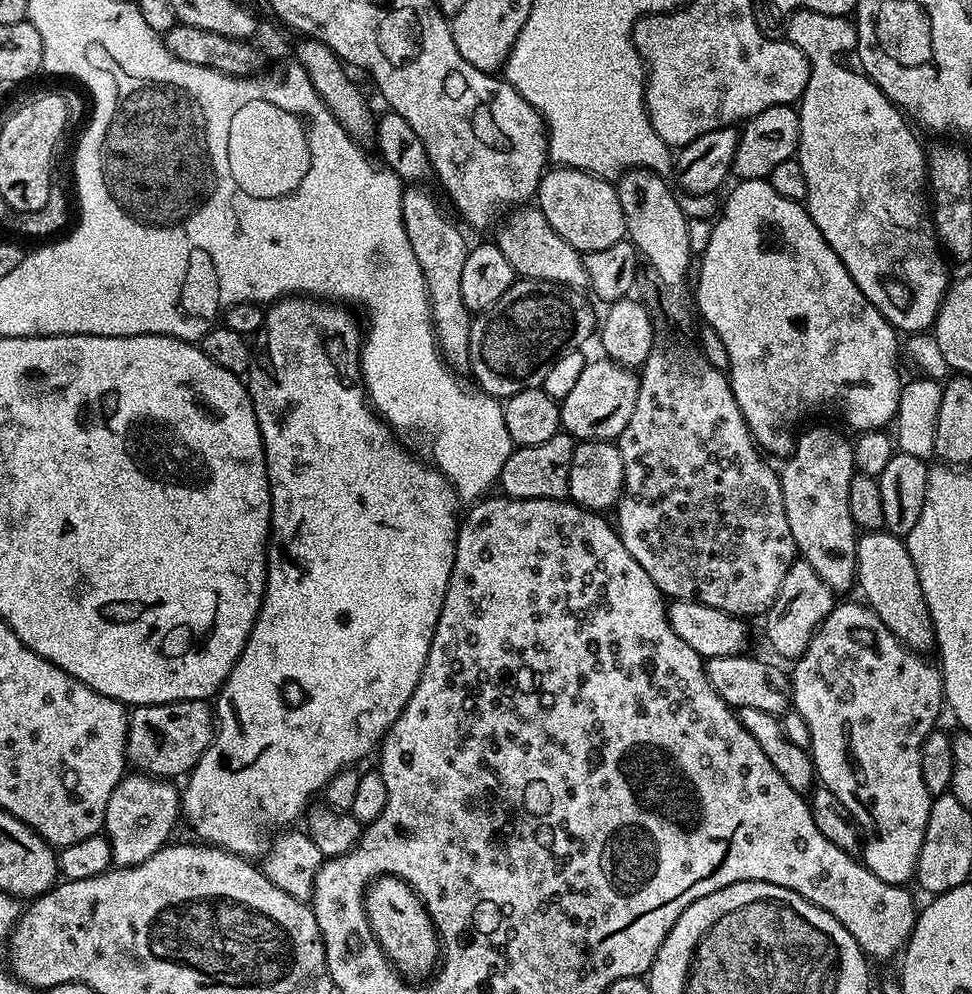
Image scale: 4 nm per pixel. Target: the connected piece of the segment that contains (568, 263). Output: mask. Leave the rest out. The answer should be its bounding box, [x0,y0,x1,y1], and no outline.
[494,206,588,290]

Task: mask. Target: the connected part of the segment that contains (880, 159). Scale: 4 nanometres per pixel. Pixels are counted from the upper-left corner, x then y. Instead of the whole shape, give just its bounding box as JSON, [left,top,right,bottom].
[786,8,950,333]

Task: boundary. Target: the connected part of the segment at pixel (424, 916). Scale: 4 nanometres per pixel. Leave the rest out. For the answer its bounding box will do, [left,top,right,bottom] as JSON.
[364,876,440,978]

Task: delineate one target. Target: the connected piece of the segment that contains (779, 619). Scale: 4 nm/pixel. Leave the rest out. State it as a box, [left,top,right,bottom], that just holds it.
[763,558,833,662]

